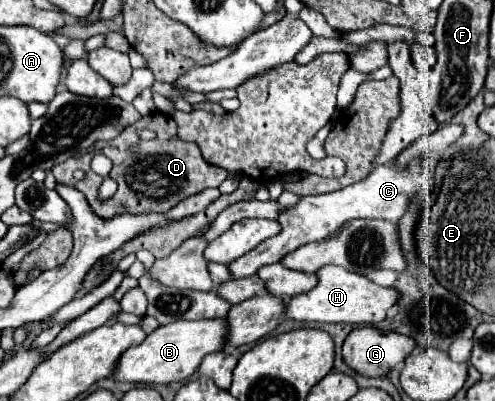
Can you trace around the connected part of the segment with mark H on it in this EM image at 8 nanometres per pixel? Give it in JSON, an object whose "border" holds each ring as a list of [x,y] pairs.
{"border":[[[322,266],[316,272],[318,284],[306,292],[292,296],[286,302],[284,316],[298,322],[348,322],[348,324],[374,324],[388,316],[388,310],[396,304],[398,292],[394,288],[382,288],[370,282],[362,274],[348,272],[340,266]]]}

